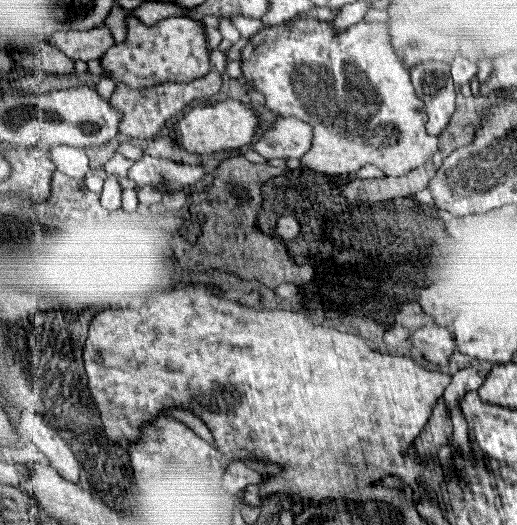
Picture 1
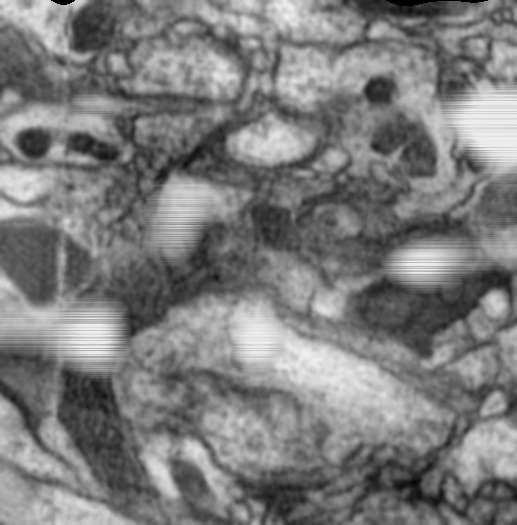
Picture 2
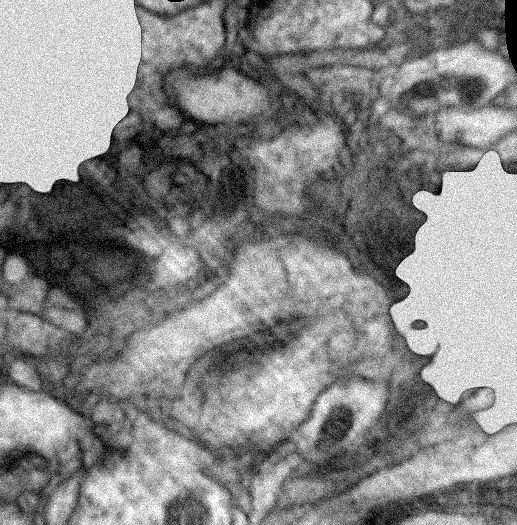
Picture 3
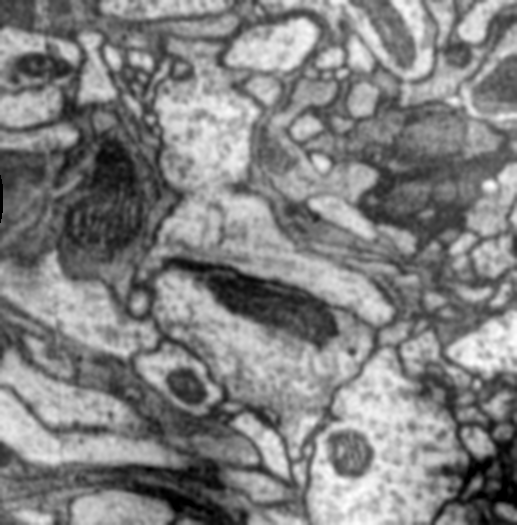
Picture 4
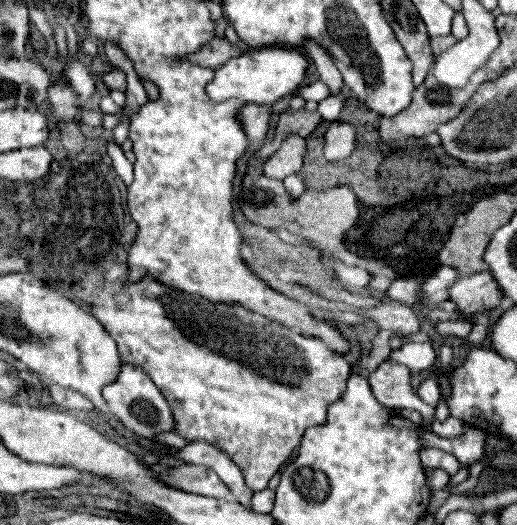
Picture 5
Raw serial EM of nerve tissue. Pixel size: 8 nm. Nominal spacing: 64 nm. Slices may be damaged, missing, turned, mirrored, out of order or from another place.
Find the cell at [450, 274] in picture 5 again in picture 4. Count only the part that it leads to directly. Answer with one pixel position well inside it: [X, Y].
[467, 240]

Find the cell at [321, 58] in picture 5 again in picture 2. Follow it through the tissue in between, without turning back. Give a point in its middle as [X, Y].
[381, 175]

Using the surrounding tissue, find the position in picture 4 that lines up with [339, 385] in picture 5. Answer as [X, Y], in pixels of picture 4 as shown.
[374, 347]

